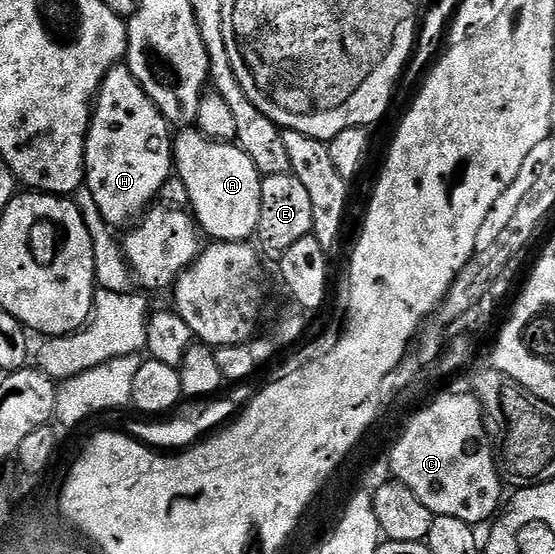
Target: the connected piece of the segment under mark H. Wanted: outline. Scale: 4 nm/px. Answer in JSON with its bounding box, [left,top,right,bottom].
[84,65,173,229]

